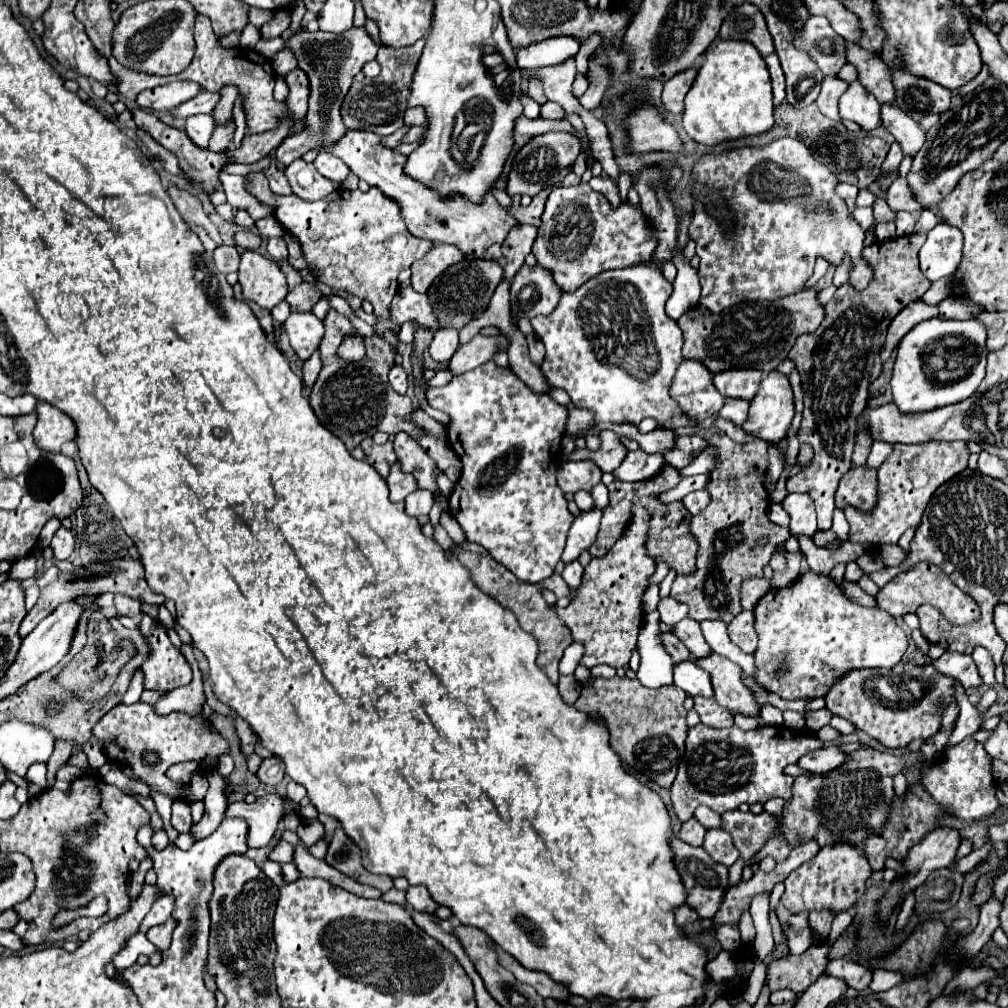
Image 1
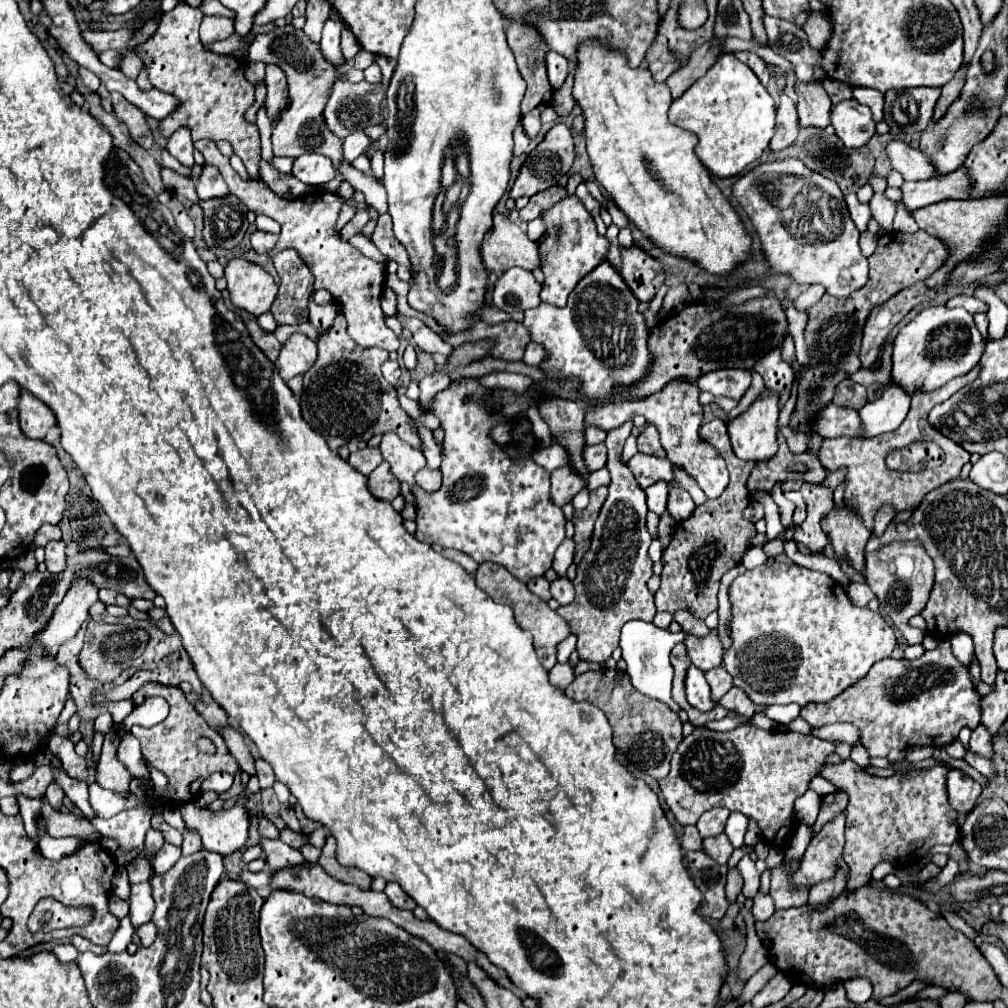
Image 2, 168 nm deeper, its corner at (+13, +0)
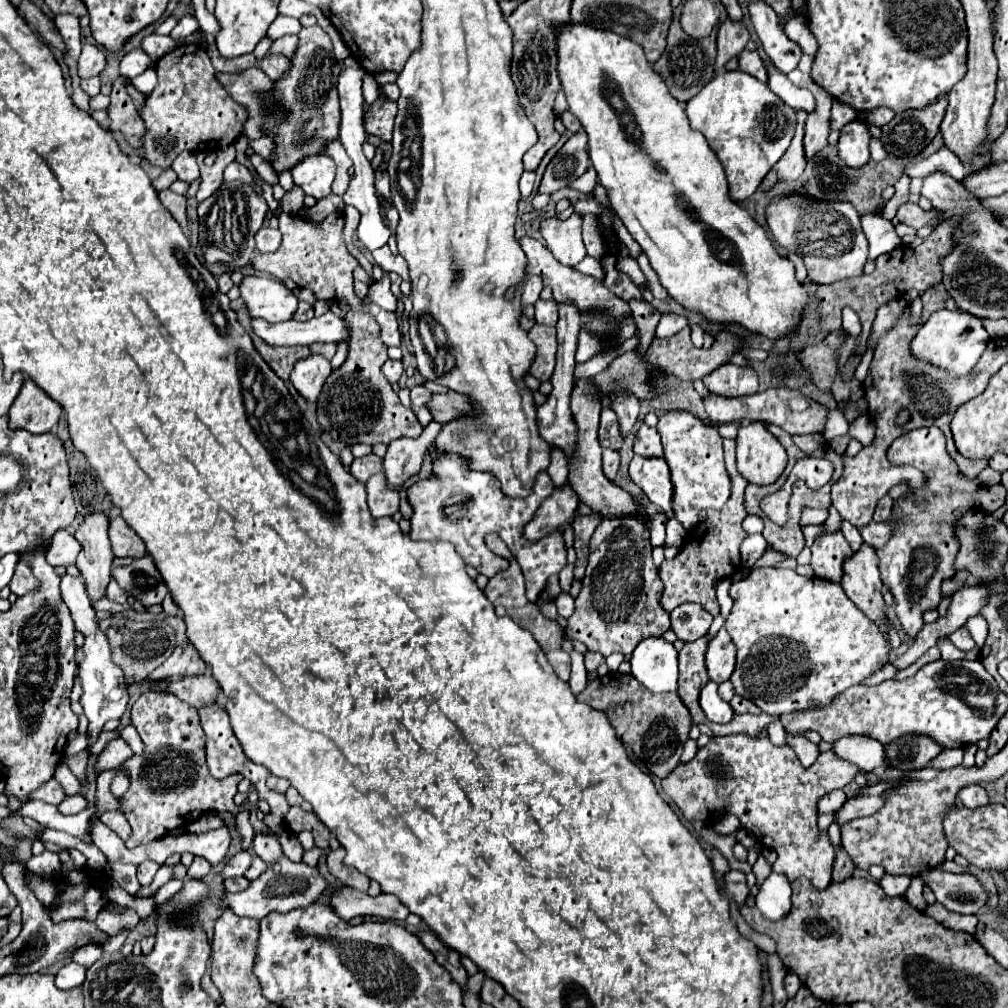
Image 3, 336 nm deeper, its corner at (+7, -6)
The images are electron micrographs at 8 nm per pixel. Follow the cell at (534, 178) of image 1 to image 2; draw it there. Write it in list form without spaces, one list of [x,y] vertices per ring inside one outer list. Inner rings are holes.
[[[562,122],[554,124],[546,132],[544,140],[532,150],[532,154],[528,154],[526,162],[522,164],[522,168],[518,172],[518,178],[514,180],[514,184],[510,188],[510,198],[514,198],[514,200],[518,200],[522,196],[530,198],[540,190],[546,190],[546,188],[554,186],[558,182],[558,178],[570,170],[572,162],[574,162],[574,140],[572,140],[570,128],[566,124],[562,124]]]

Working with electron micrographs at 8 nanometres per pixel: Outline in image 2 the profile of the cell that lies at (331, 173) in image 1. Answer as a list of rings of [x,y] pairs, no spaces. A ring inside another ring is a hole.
[[[302,154],[294,160],[292,174],[300,178],[306,184],[312,186],[322,186],[336,176],[336,168],[332,166],[330,158],[320,156],[320,154]]]

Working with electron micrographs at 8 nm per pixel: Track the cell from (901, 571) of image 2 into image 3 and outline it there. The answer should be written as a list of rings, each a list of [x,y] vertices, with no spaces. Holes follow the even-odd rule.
[[[924,426],[902,434],[888,449],[887,458],[896,466],[912,464],[926,476],[922,488],[910,488],[894,500],[888,520],[896,522],[896,530],[888,544],[876,552],[882,582],[894,594],[896,616],[900,618],[904,632],[916,638],[924,626],[922,614],[936,608],[942,600],[940,584],[956,574],[956,568],[952,566],[956,550],[960,550],[960,542],[956,542],[956,518],[960,518],[964,510],[980,508],[972,494],[982,488],[982,482],[980,478],[964,478],[964,474],[960,474],[960,468],[946,452],[944,432],[936,426]]]

